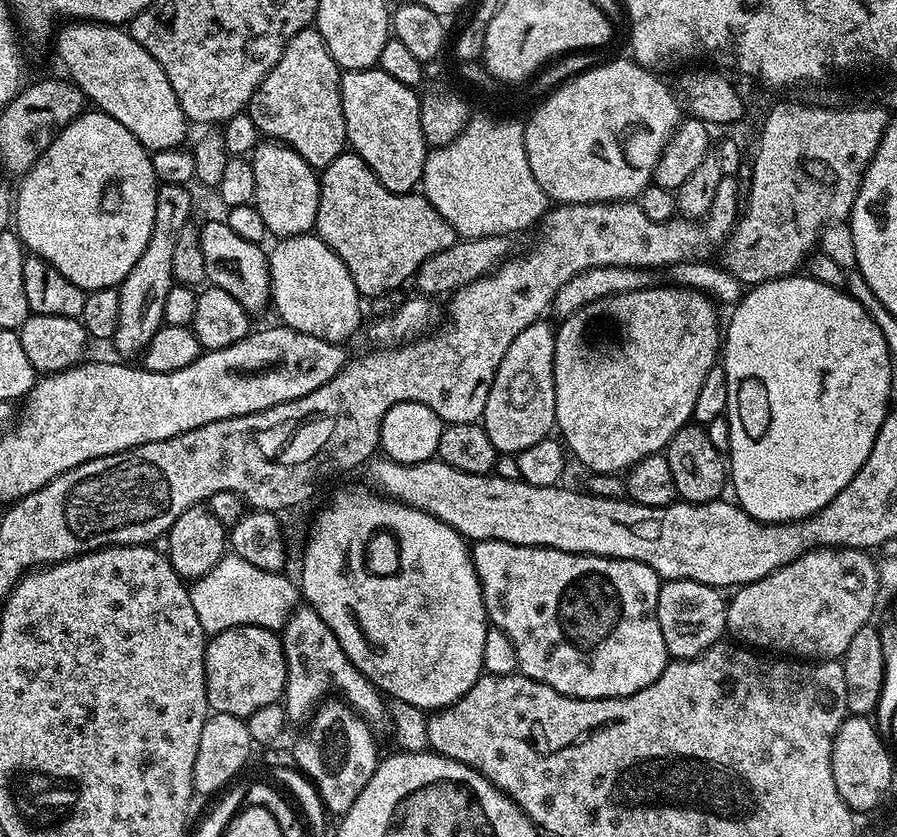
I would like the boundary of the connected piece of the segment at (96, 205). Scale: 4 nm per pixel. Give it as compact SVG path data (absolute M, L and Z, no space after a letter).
M99 110L81 112L78 119L70 121L67 126L56 133L54 142L50 142L50 146L40 155L38 162L34 162L31 170L24 173L19 184L14 192L14 231L31 255L42 258L47 264L54 266L54 270L58 270L58 274L62 274L62 278L70 278L70 282L74 282L74 286L84 289L85 293L103 288L115 288L127 278L135 263L142 257L142 252L146 250L146 244L150 240L154 225L158 181L148 149L142 146L142 142L138 142L138 138L134 138L134 134L130 134L130 130L126 130L126 126L122 126L122 122L110 118L105 112Z

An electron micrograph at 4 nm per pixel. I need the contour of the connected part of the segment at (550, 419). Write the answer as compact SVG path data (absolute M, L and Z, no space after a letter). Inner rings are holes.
M537 322L526 326L502 354L490 394L486 398L482 423L497 453L515 454L542 442L556 428L556 399L554 398L554 346L556 328Z

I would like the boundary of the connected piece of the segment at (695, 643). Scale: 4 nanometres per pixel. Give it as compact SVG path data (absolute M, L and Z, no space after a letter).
M665 580L661 583L656 617L672 660L693 660L712 645L721 643L726 632L727 607L725 597L720 596L723 595L717 589L693 580Z

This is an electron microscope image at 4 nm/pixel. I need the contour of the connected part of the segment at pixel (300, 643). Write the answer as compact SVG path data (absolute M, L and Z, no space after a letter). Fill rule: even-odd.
M297 606L290 614L290 618L284 623L282 631L279 633L280 641L284 647L284 657L286 658L286 686L284 687L283 706L284 713L293 725L303 725L316 711L318 705L325 698L335 694L343 699L344 703L356 711L364 721L370 726L377 726L389 719L388 705L380 689L374 687L366 677L352 665L350 658L346 658L346 650L338 646L338 638L334 638L334 630L322 622L320 615L314 609L307 606Z

